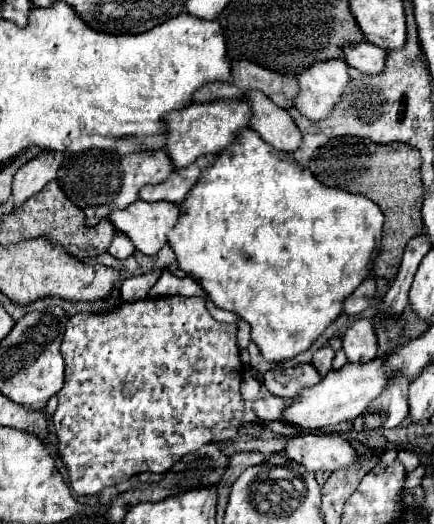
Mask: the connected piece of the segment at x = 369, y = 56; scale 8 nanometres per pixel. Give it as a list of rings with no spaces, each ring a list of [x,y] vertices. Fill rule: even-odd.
[[[359,42],[351,48],[351,44],[345,44],[345,62],[349,62],[351,68],[357,68],[361,74],[377,76],[381,70],[385,70],[387,52],[379,46],[373,46],[369,42]]]

